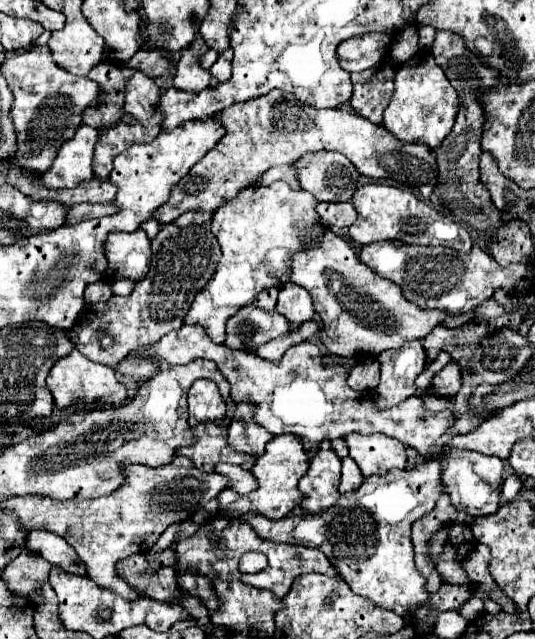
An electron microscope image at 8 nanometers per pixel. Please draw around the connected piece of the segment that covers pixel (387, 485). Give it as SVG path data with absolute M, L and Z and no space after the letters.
M433 458L417 464L413 470L405 468L391 470L385 476L371 476L359 490L341 494L339 502L321 514L287 516L281 520L269 520L259 514L247 514L231 520L215 516L211 520L211 530L219 534L219 530L223 530L223 526L231 526L231 522L247 522L263 540L323 548L355 594L373 600L385 610L405 616L407 612L415 612L429 598L425 578L413 562L411 526L415 520L431 512L443 494L441 470L443 466L439 466L439 458Z

